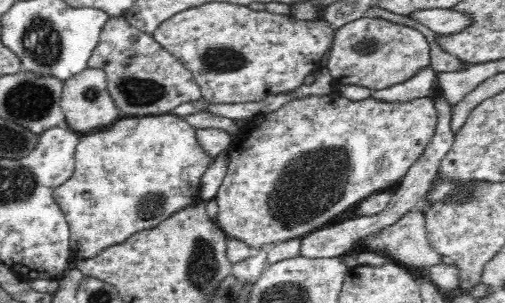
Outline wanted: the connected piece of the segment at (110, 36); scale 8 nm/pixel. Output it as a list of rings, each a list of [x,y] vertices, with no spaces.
[[[123,17],[106,22],[89,67],[102,68],[106,72],[108,92],[124,117],[170,113],[176,106],[200,100],[203,96],[200,85],[186,66],[158,44],[153,35],[130,26]]]

